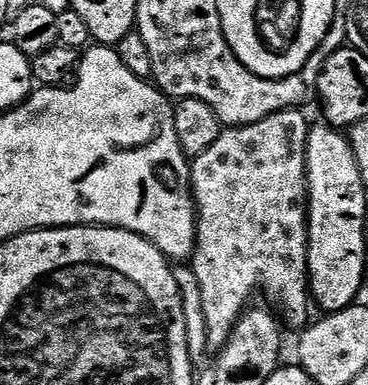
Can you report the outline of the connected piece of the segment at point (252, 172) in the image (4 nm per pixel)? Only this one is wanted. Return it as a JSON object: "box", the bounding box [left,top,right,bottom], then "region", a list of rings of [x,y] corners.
{"box":[190,109,312,349],"region":[[[302,109],[281,111],[252,125],[226,127],[222,135],[216,137],[212,149],[204,149],[204,153],[193,156],[190,163],[190,188],[194,190],[198,216],[192,268],[200,283],[207,322],[207,345],[210,349],[226,346],[239,317],[251,302],[249,299],[253,291],[263,291],[284,319],[286,314],[285,322],[290,322],[297,329],[305,328],[311,318],[312,296],[308,269],[310,192],[306,181],[306,146],[312,123],[306,120],[306,113]]]}

